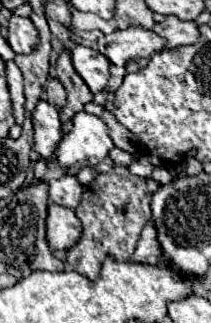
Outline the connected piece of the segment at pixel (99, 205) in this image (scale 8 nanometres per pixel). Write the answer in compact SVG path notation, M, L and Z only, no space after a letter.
M114 166L110 172L98 174L88 186L84 186L82 200L80 200L78 208L74 210L76 216L80 218L80 222L82 222L82 236L72 248L66 250L68 266L72 270L76 270L78 274L86 276L88 280L96 280L106 256L112 256L116 262L128 262L134 248L136 248L136 242L140 238L142 228L150 222L150 198L152 198L152 194L146 188L146 180L140 178L140 176L134 176L128 168Z

